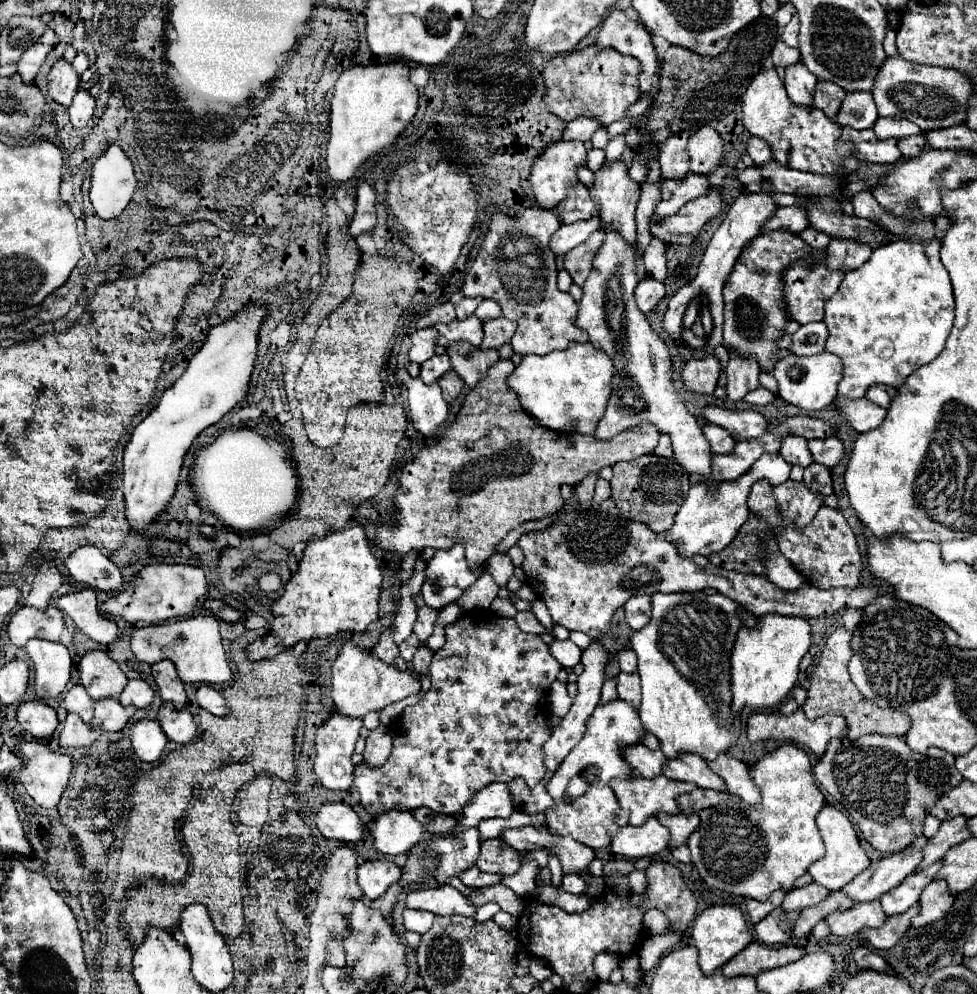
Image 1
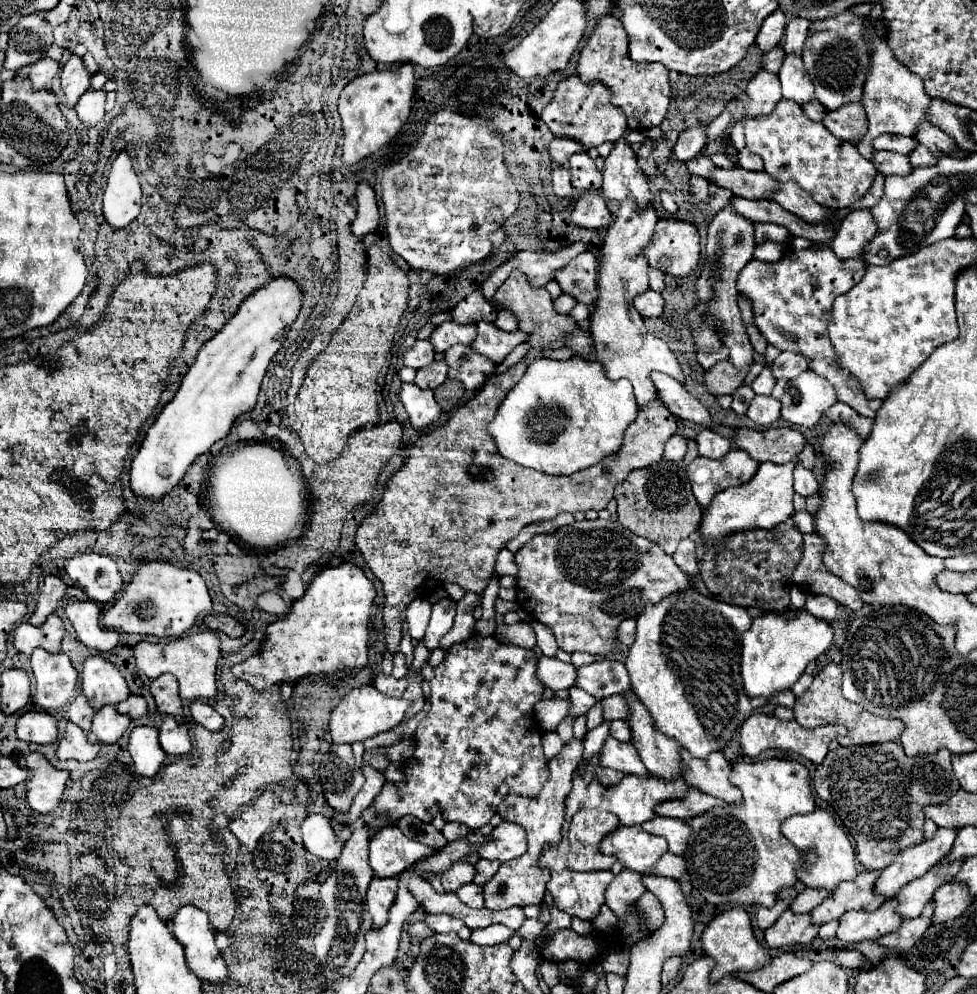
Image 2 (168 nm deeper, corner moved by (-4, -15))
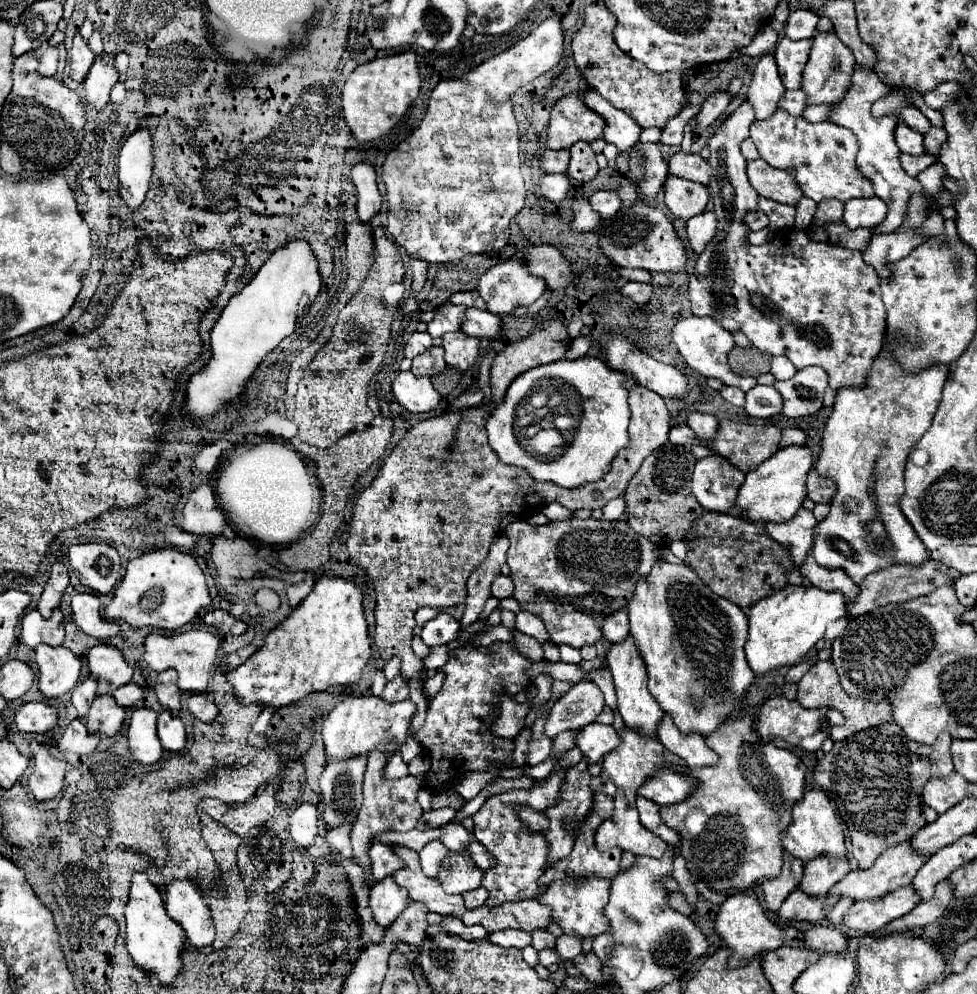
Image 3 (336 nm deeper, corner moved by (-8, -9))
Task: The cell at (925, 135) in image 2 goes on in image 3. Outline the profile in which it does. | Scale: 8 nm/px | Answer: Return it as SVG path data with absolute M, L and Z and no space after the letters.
M907 107L907 109L903 109L903 121L911 127L911 129L915 129L915 131L919 131L919 133L927 133L927 129L931 129L931 121L917 109L917 107Z

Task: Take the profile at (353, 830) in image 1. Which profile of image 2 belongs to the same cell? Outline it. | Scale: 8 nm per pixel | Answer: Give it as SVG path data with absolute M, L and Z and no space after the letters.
M307 815L303 825L303 845L309 853L321 859L339 859L343 841L333 833L331 823L323 815Z

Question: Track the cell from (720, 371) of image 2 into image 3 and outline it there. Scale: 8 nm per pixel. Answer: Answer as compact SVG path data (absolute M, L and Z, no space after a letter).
M733 347L731 353L729 353L729 365L731 365L731 371L735 375L741 375L741 377L759 377L761 373L767 373L769 371L769 365L771 365L771 355L767 353L761 353L759 349L755 347L749 347L749 349L741 349L741 347Z

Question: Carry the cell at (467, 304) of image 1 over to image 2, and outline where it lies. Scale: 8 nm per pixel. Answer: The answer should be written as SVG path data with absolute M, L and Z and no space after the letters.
M475 291L451 309L451 317L455 323L463 323L463 325L479 323L479 321L491 321L493 323L497 319L497 313L493 311L491 303L487 303L483 299L483 295Z

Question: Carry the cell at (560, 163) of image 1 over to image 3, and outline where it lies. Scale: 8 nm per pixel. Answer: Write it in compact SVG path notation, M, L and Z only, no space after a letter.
M547 173L541 179L541 195L549 201L563 201L569 195L571 177L567 173Z

